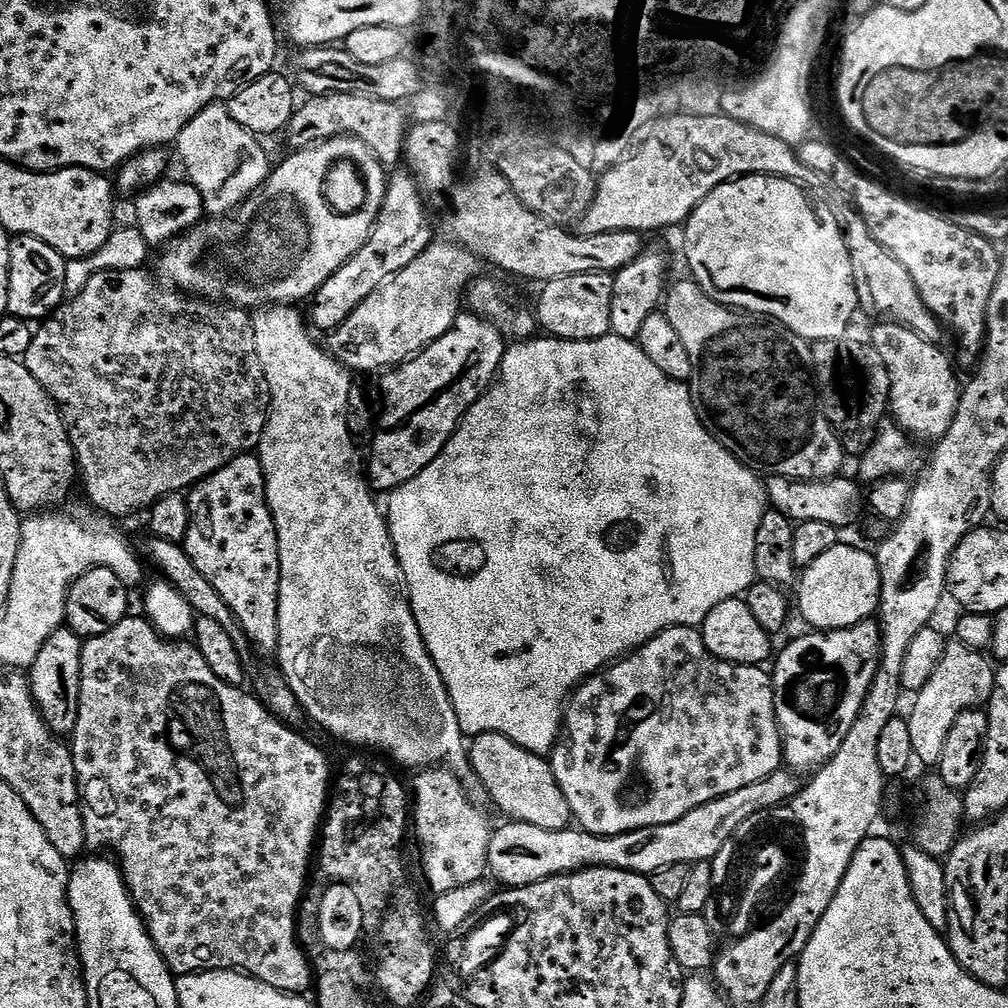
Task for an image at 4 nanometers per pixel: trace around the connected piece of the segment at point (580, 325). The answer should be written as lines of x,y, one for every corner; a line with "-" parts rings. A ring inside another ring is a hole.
586,273
559,277
543,285
540,301
534,307
539,327
557,340
597,340
611,333
610,302
614,298
614,279
609,273

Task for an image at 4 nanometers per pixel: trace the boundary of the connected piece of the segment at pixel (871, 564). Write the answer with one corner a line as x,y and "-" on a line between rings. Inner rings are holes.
841,542
834,545
822,558
814,558
808,568
803,569
798,576
798,589
796,600
800,603
800,616
812,630
833,632
854,626
863,620
871,620
877,615
880,607
880,571
875,555
864,548
855,548
852,544

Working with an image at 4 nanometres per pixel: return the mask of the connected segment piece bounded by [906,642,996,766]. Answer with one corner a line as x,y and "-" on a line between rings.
959,642
945,643
942,662
938,662
930,682
926,682
926,686
915,693
912,713
906,716
910,726
910,743
914,746
914,757
919,763
921,760
924,764
939,765
946,737
958,714
983,709
990,694
994,694
996,668
993,661
984,655
983,651

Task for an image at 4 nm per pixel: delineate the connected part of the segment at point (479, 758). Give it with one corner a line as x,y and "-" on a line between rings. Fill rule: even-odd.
493,732
475,737
467,754
479,787
488,791
497,810
505,812
509,821
542,826
542,830
562,830
573,823
570,802
566,802
566,794
562,794
562,786
558,786
558,778
554,778
554,770
545,757

